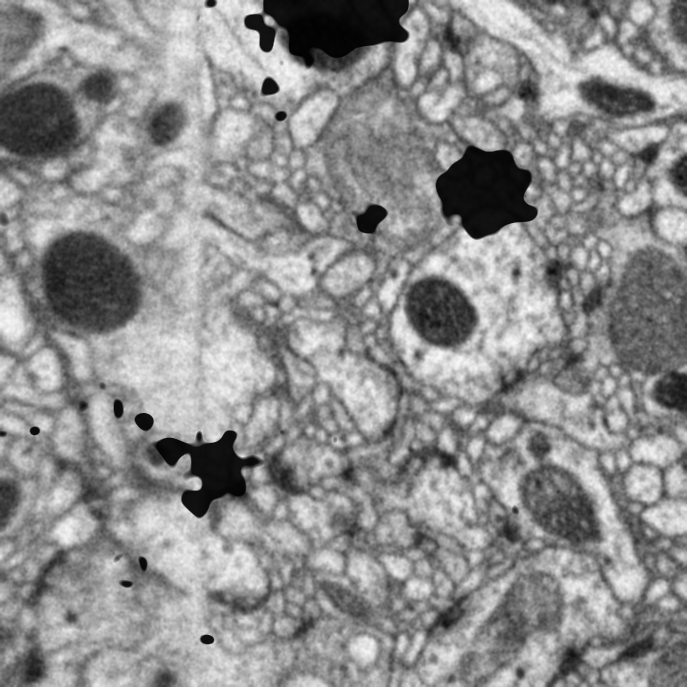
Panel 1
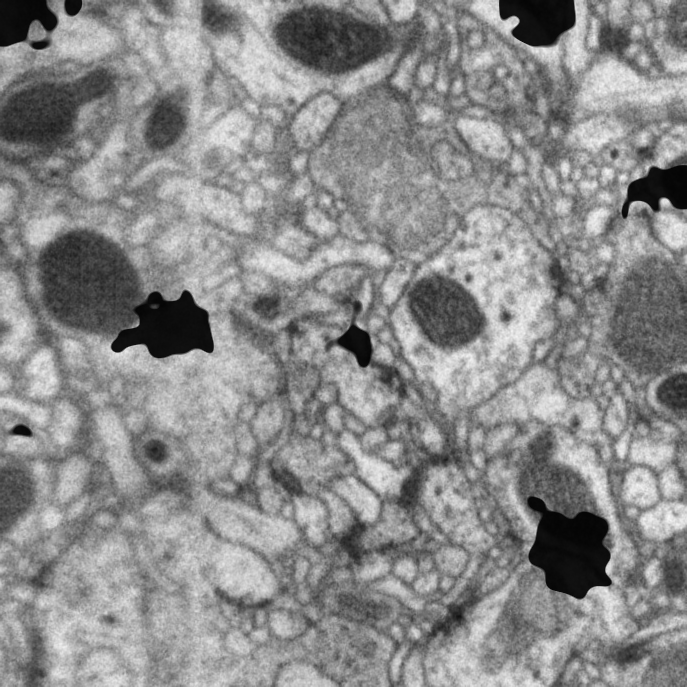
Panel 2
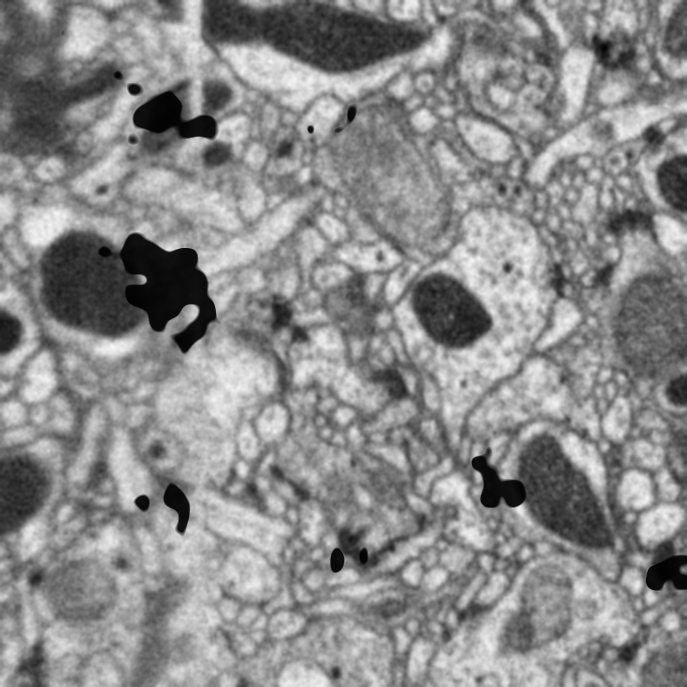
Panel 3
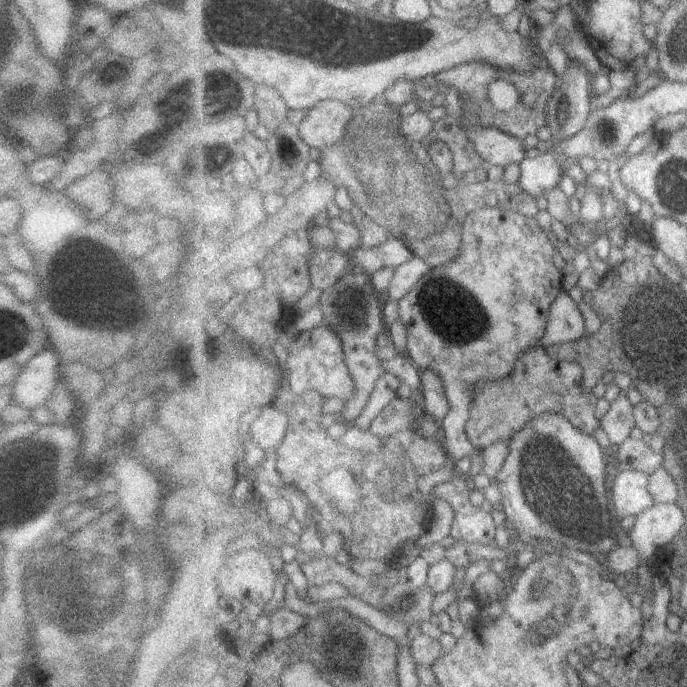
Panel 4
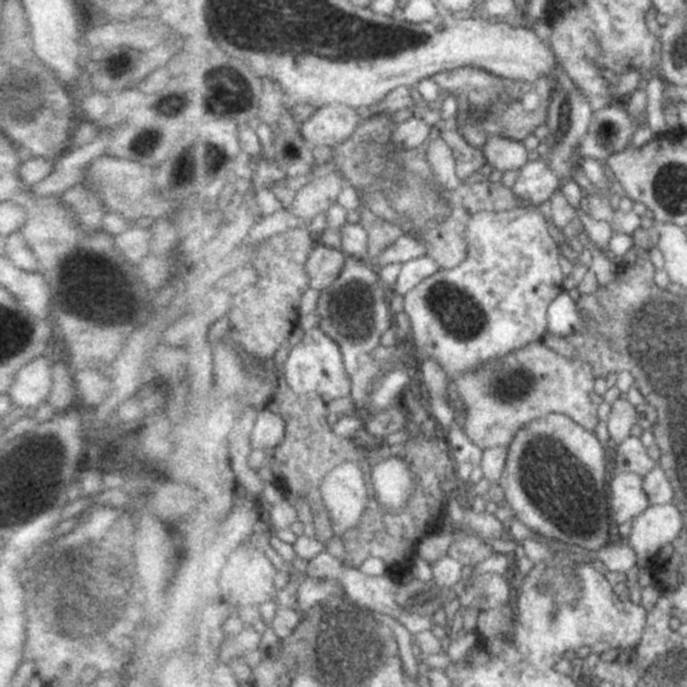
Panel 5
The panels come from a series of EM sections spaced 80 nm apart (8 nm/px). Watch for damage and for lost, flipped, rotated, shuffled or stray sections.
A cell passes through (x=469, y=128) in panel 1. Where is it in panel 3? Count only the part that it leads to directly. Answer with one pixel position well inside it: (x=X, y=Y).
(x=487, y=139)

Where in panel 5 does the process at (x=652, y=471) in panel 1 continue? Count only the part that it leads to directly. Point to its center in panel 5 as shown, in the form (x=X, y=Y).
(x=628, y=500)

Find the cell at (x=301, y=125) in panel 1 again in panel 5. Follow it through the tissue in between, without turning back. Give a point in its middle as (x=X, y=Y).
(x=332, y=124)

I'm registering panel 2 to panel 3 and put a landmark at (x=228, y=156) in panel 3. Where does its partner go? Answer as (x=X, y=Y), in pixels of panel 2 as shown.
(x=228, y=156)

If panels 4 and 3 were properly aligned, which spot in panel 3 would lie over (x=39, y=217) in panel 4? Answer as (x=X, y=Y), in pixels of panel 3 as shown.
(x=39, y=217)

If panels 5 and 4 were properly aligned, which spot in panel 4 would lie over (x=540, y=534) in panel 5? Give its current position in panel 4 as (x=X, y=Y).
(x=540, y=534)

